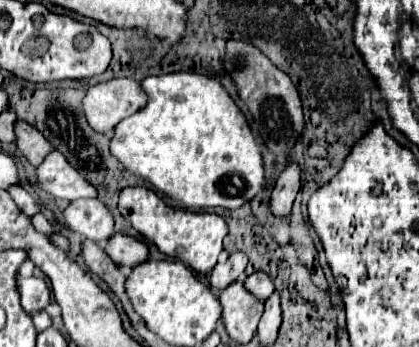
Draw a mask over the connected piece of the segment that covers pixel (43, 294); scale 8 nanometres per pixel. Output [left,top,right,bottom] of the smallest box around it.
[18,277,50,313]

